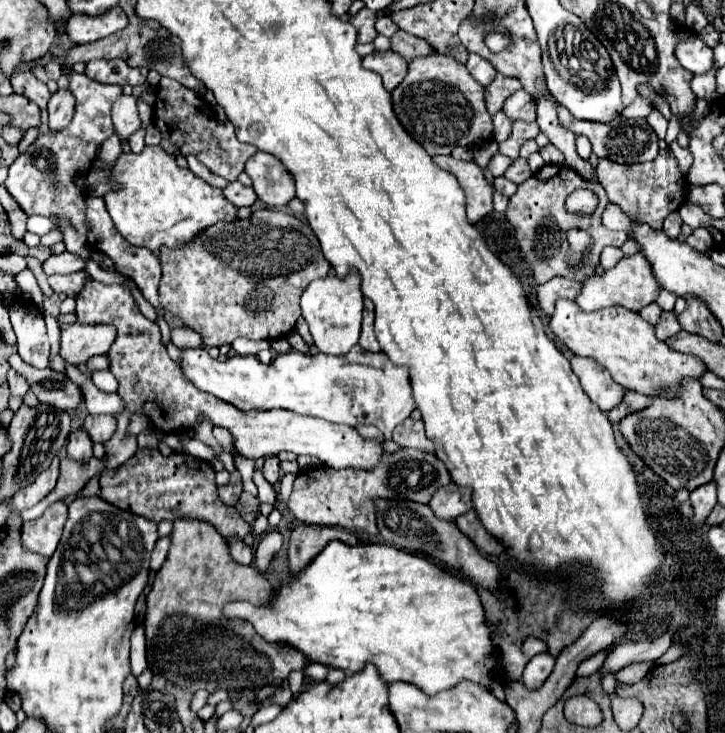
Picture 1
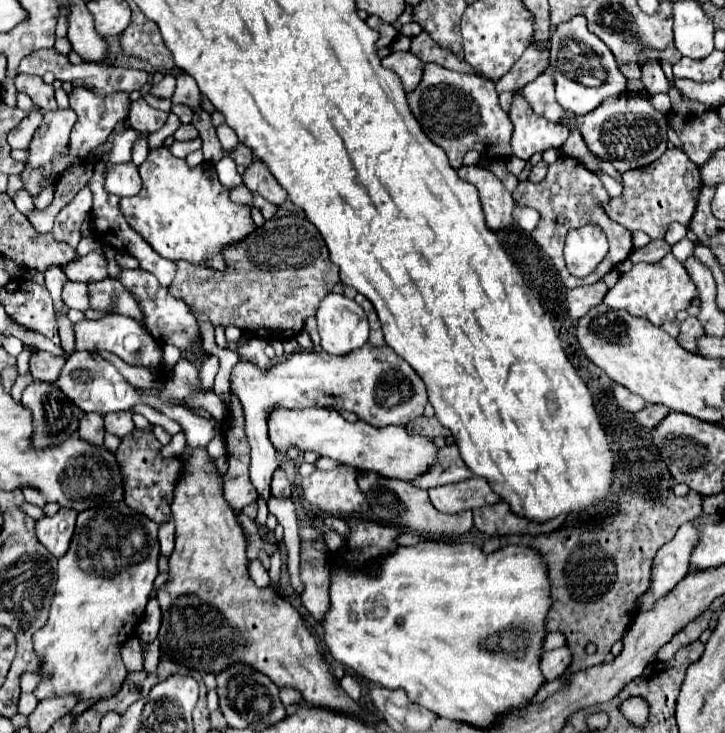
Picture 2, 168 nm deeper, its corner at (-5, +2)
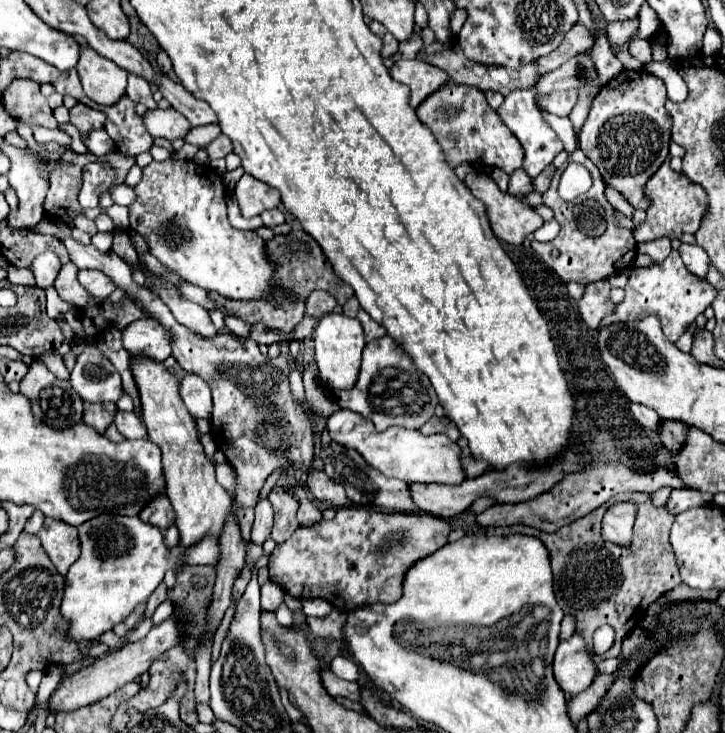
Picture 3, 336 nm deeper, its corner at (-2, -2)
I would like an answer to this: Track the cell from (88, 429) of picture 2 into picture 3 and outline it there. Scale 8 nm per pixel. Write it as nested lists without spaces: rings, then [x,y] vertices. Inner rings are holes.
[[[97,403],[97,405],[85,405],[83,413],[83,423],[99,433],[103,433],[111,423],[113,423],[113,413],[115,413],[115,403]]]

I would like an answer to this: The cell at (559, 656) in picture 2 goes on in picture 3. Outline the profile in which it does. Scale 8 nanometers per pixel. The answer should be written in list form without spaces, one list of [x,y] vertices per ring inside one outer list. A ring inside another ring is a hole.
[[[573,635],[569,641],[559,643],[553,659],[553,675],[565,693],[581,693],[591,685],[595,673],[597,667],[591,663],[587,645],[579,635]]]

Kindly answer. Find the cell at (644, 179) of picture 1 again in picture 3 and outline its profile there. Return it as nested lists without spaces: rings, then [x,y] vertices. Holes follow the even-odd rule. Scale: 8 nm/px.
[[[667,157],[667,161],[657,169],[657,173],[645,185],[645,197],[649,199],[649,207],[645,221],[633,229],[633,237],[637,243],[647,243],[659,239],[661,235],[675,239],[681,233],[695,233],[699,229],[701,217],[707,211],[707,195],[703,187],[689,181],[683,173],[679,175],[677,171],[673,171],[669,159],[671,157]]]

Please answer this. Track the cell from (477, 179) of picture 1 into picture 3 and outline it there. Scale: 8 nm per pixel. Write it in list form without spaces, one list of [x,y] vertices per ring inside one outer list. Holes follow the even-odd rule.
[[[467,173],[465,177],[465,185],[471,189],[471,193],[485,203],[485,209],[487,209],[487,217],[489,217],[489,223],[491,223],[491,229],[495,233],[497,239],[501,241],[507,241],[511,245],[521,245],[523,239],[533,233],[535,229],[539,229],[543,225],[543,219],[533,211],[533,207],[517,201],[513,195],[509,193],[503,193],[495,181],[489,177],[489,175],[483,175],[483,173]]]

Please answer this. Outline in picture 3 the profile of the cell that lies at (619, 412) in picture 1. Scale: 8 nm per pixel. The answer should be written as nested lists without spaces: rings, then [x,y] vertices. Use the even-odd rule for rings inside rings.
[[[663,419],[663,429],[659,429],[659,439],[661,439],[661,443],[663,443],[665,449],[669,449],[671,453],[675,453],[683,445],[685,433],[687,433],[687,425],[685,423]]]

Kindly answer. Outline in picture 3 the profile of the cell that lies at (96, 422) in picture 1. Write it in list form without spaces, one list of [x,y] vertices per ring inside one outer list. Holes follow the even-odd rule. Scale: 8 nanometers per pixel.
[[[115,411],[113,423],[117,427],[117,431],[125,437],[125,439],[141,439],[147,435],[145,425],[137,419],[135,413],[125,413],[125,411]]]

